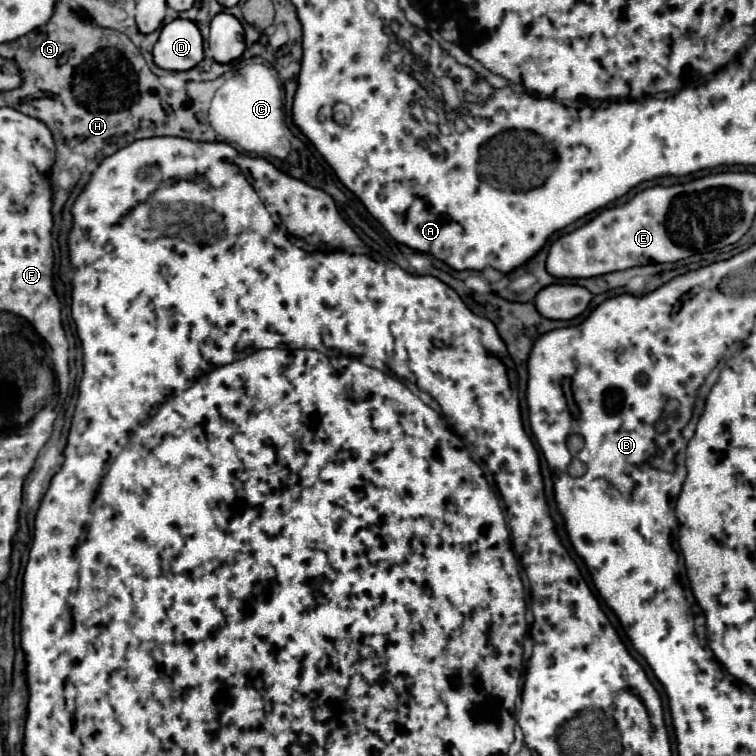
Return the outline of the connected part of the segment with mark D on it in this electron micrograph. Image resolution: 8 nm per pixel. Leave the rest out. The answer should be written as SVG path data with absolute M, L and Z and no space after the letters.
M176 18L170 24L166 24L160 32L160 38L154 46L154 62L164 70L190 70L198 62L202 62L202 34L198 26L190 20Z

